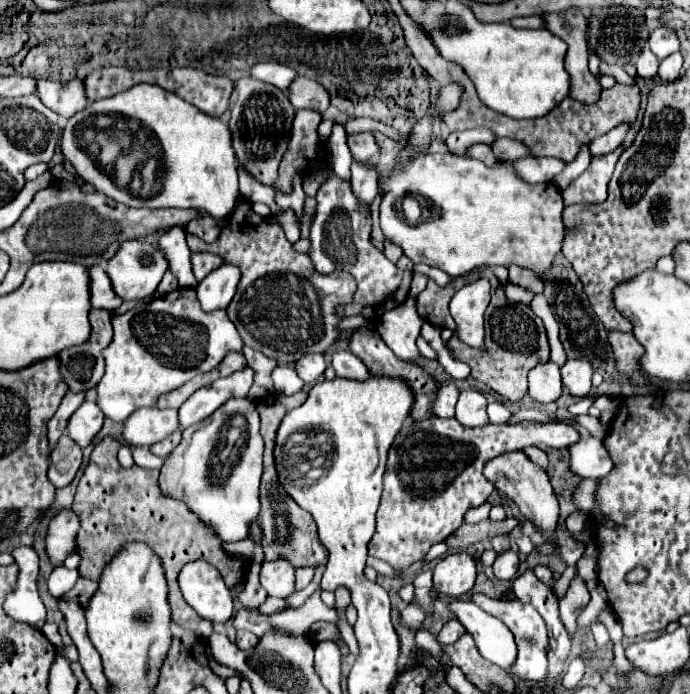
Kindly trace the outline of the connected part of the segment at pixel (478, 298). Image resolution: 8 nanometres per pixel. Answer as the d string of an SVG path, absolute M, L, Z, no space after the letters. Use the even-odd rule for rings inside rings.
M479 278L455 292L451 316L457 322L457 334L469 346L483 346L483 318L489 306L489 280Z

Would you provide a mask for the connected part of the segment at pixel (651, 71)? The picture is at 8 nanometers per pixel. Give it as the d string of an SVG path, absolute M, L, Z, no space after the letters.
M645 46L637 58L637 74L643 78L653 78L657 76L657 68L659 68L659 58Z

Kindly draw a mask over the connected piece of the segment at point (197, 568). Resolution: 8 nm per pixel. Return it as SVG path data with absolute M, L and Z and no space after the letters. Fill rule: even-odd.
M205 560L187 564L179 574L179 588L187 604L211 622L225 622L233 616L233 598L219 570Z

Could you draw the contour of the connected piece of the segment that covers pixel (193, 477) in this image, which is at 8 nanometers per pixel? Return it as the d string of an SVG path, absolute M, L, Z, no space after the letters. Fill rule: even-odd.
M251 398L243 400L227 400L215 414L211 414L205 422L183 430L181 444L165 458L159 476L159 488L163 496L173 496L173 500L183 500L187 508L209 524L215 536L223 542L239 542L249 538L251 522L257 520L261 502L259 502L259 480L263 474L263 438L259 434L259 414L255 412L255 402ZM235 414L243 414L247 419L247 433L245 450L241 453L241 460L231 467L231 472L219 480L209 478L209 460L211 452L216 448L219 440L219 428Z

